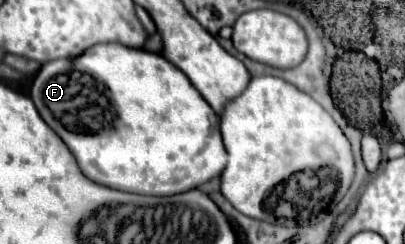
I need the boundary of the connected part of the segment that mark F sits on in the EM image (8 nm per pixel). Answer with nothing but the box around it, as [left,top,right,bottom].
[30,44,226,196]

